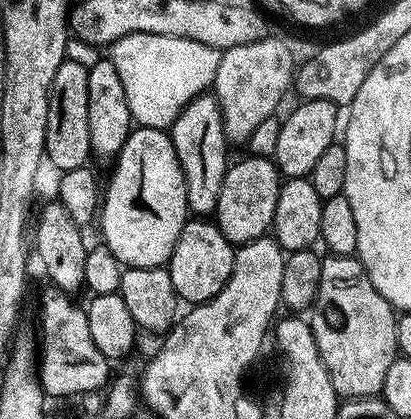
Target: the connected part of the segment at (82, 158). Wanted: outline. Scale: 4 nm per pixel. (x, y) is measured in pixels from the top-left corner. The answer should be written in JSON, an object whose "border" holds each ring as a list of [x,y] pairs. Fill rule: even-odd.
{"border":[[[67,59],[56,67],[52,87],[48,95],[48,135],[45,160],[50,161],[62,173],[85,166],[92,152],[88,127],[88,77],[89,68],[78,61]]]}

